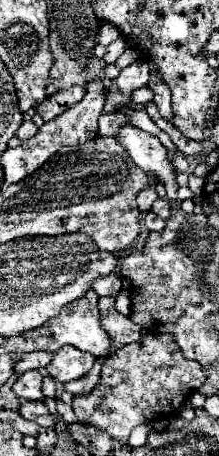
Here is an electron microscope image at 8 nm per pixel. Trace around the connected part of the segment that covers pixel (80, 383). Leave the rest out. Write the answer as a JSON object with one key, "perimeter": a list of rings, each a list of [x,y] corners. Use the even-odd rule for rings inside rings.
{"perimeter":[[[103,357],[97,359],[97,363],[93,365],[93,371],[89,371],[89,375],[85,375],[85,379],[77,379],[77,381],[73,381],[73,383],[65,383],[65,385],[63,385],[65,391],[69,391],[73,397],[75,397],[75,395],[89,395],[89,393],[95,389],[97,381],[99,381],[101,361],[103,361]]]}

